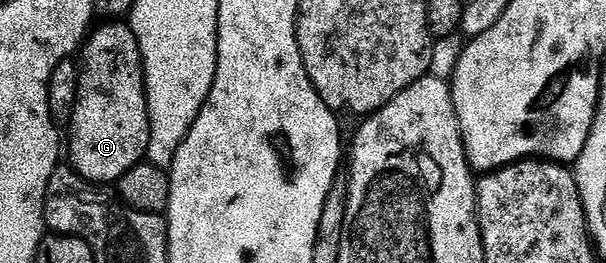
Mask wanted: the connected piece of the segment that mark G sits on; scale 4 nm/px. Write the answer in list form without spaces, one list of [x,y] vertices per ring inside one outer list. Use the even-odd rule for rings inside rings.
[[[90,57],[85,64],[87,72],[84,72],[84,80],[77,89],[76,106],[73,109],[70,128],[72,134],[67,134],[66,149],[72,152],[71,164],[77,173],[85,181],[93,183],[116,183],[120,177],[126,175],[136,165],[145,160],[148,152],[148,97],[144,94],[144,83],[138,83],[134,73],[134,89],[108,89],[110,75],[116,77],[116,71],[108,71],[110,59]]]

